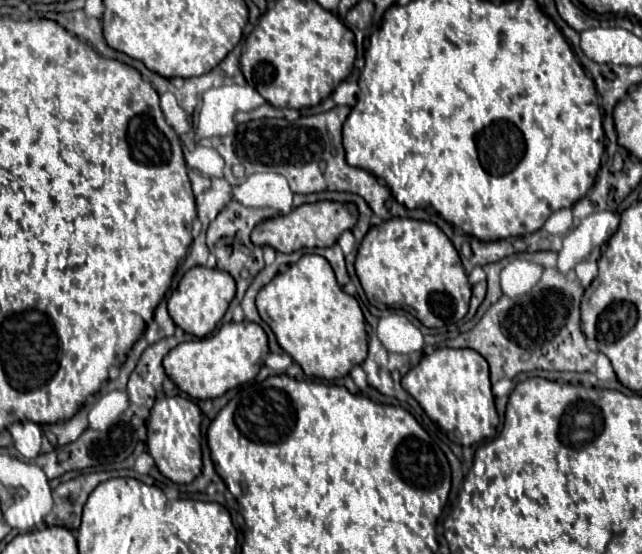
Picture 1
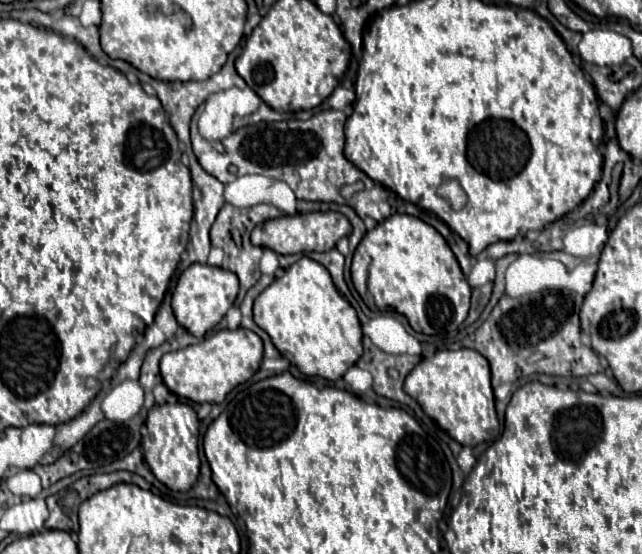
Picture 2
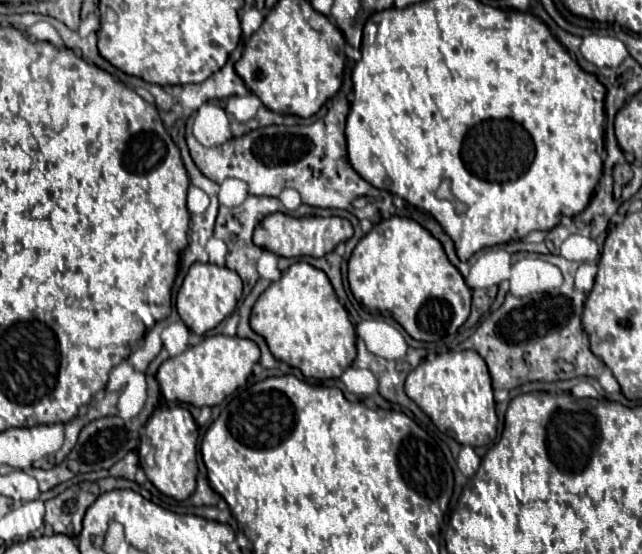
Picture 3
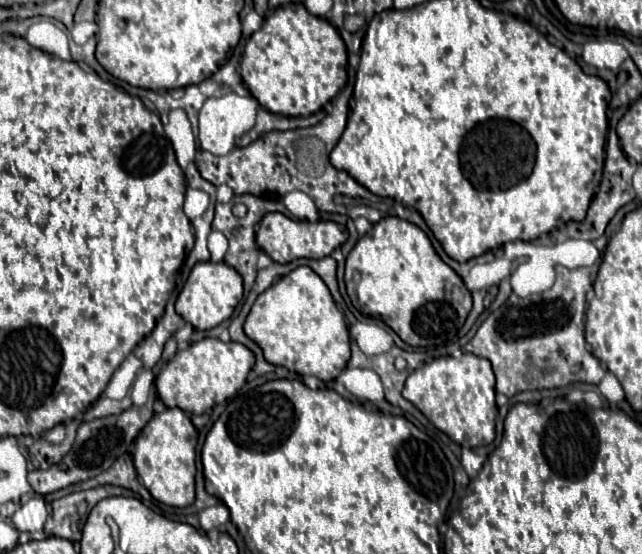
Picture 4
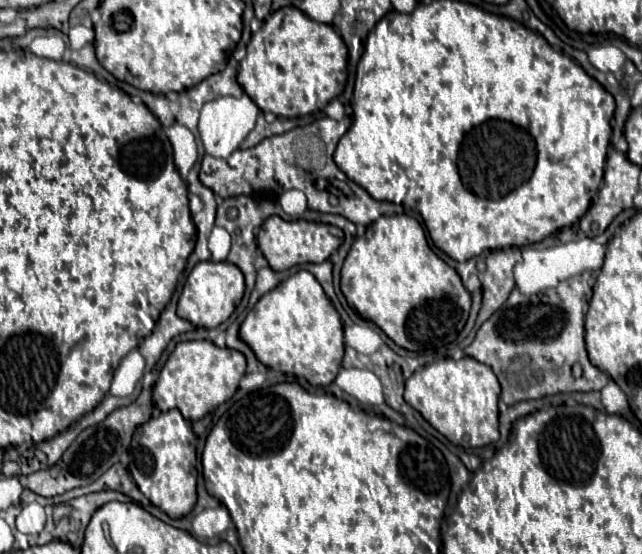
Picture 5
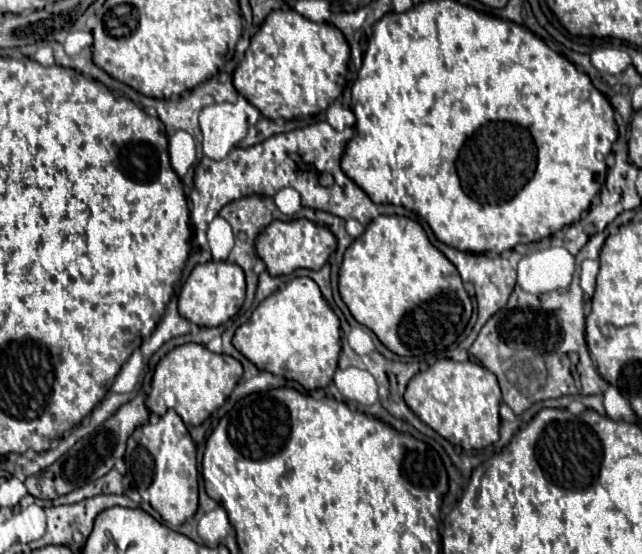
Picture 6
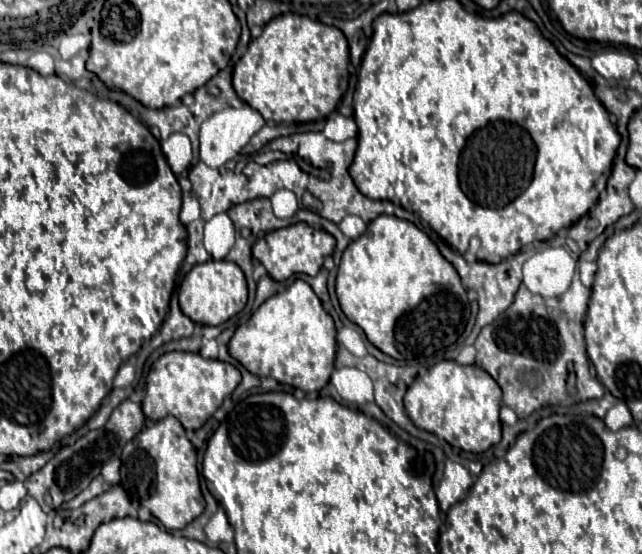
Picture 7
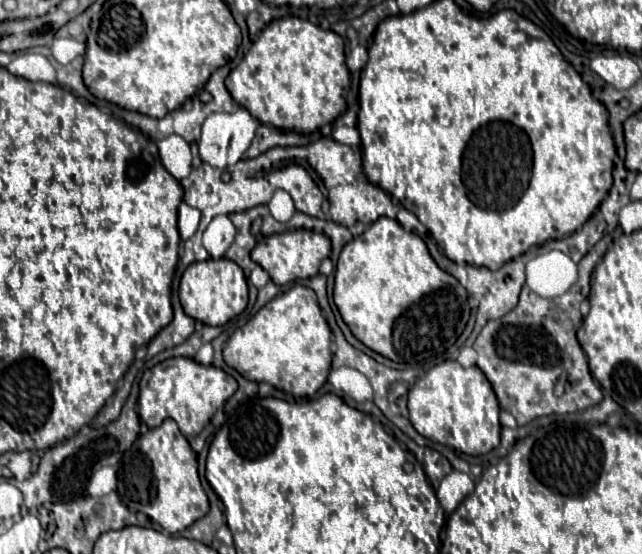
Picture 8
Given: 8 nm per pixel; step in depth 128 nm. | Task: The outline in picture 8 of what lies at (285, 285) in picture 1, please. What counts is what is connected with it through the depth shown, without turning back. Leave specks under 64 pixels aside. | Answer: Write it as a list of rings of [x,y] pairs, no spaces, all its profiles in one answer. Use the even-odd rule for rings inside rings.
[[[296,284],[288,292],[272,298],[266,306],[262,306],[256,316],[252,316],[242,328],[238,328],[224,346],[224,362],[236,368],[246,380],[268,382],[292,396],[312,396],[328,378],[330,360],[332,360],[332,332],[328,322],[324,320],[316,294],[312,288]]]

